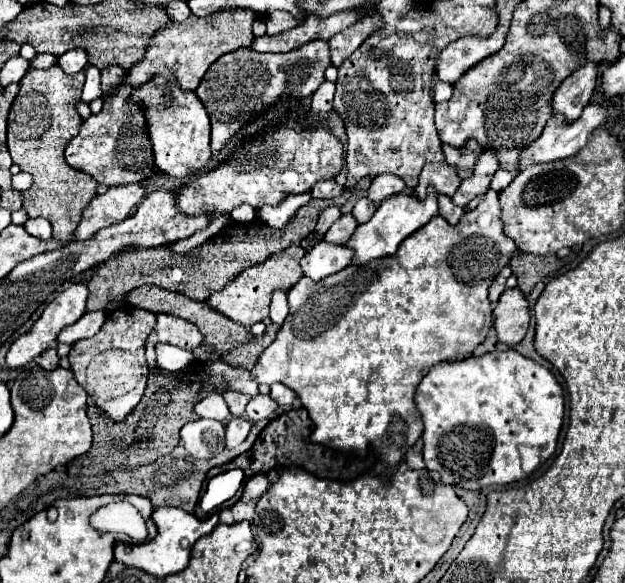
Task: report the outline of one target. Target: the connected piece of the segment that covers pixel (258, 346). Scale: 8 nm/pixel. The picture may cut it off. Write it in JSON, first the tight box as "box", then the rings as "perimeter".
{"box":[220,323,280,371],"perimeter":[[[270,323],[270,325],[266,327],[266,333],[264,333],[262,337],[254,337],[254,339],[246,341],[246,343],[238,345],[236,349],[224,353],[220,359],[222,359],[226,365],[234,367],[234,369],[244,369],[244,371],[252,369],[254,363],[258,361],[260,353],[262,353],[262,351],[264,351],[264,349],[266,349],[274,339],[276,339],[278,329],[280,329],[278,325]]]}

